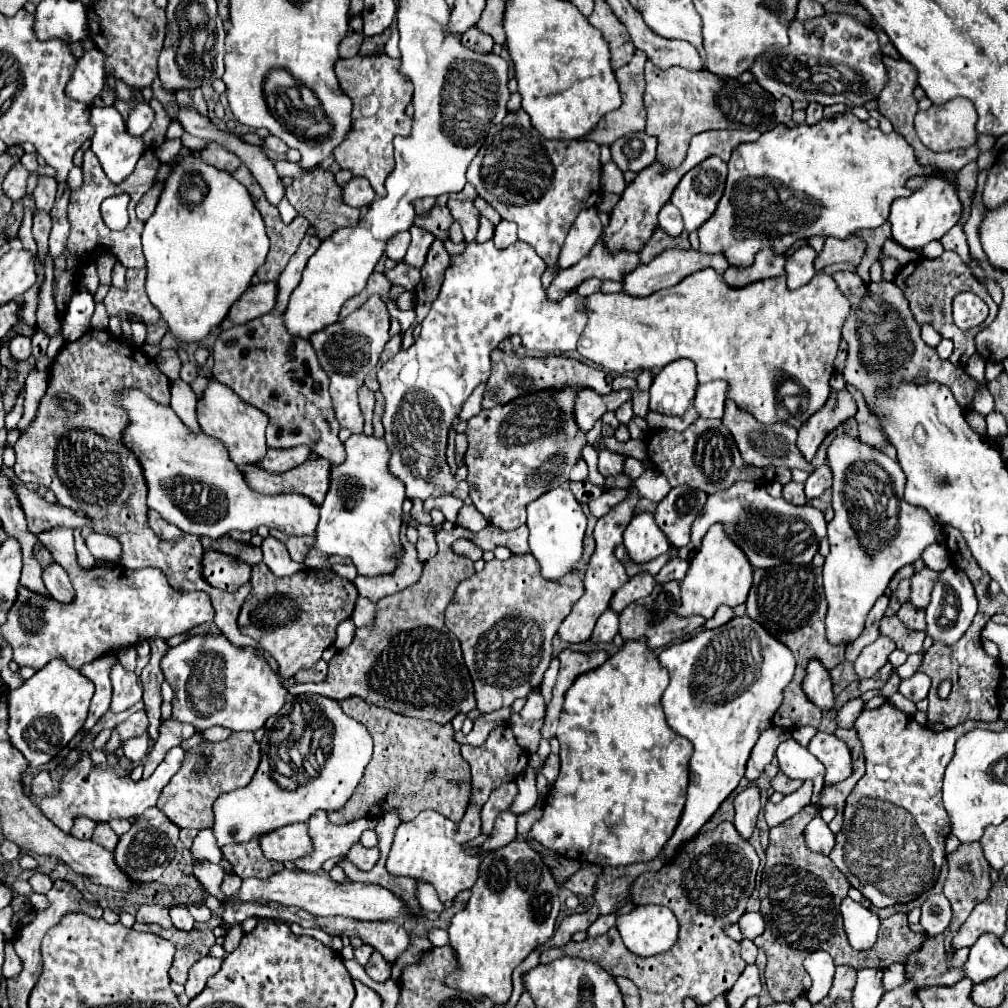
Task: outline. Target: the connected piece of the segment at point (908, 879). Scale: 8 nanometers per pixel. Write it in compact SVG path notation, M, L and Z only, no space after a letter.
M890 703L880 705L878 709L864 709L856 721L858 737L864 745L866 755L866 775L856 783L852 793L846 799L844 825L836 833L836 845L830 853L834 865L846 875L852 887L856 887L876 909L890 907L898 903L908 903L926 893L940 875L940 867L946 861L944 841L950 833L948 817L942 805L942 777L948 761L952 759L952 749L956 741L968 729L1004 729L1004 721L984 723L984 721L964 721L956 727L944 731L932 731L924 725L918 725L914 717L902 713Z

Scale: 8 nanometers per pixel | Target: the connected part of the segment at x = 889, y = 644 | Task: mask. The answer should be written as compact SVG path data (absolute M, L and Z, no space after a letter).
M878 637L874 643L870 643L868 647L862 649L862 653L858 655L858 659L854 661L854 673L860 679L868 679L874 677L878 673L878 669L888 661L888 655L896 649L894 641L888 637Z

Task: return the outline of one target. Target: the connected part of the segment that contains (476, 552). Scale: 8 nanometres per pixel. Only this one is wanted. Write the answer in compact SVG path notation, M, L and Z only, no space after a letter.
M458 539L458 541L454 543L454 551L456 551L458 555L464 555L464 557L472 559L472 561L482 559L482 551L480 551L472 541L468 541L468 539Z

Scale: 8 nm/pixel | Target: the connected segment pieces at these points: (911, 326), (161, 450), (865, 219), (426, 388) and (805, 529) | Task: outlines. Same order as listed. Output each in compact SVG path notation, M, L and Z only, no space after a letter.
M836 271L832 275L838 289L850 301L850 313L842 327L842 339L848 343L848 359L842 371L846 383L860 389L872 407L876 401L876 389L880 385L898 385L900 381L914 383L944 383L956 397L958 405L968 411L976 383L964 373L964 369L942 361L938 353L920 339L920 327L912 321L908 301L902 291L890 281L864 283L862 277L854 271Z
M122 389L114 403L118 407L122 407L128 417L128 425L122 435L122 443L124 443L124 447L128 447L134 453L134 457L138 459L138 463L142 467L142 475L144 475L146 487L148 487L148 507L156 509L160 513L160 517L166 519L168 523L176 525L184 533L194 533L198 537L210 537L210 539L220 539L222 535L226 535L228 531L234 531L234 529L236 531L254 531L260 525L266 525L270 529L278 529L286 535L296 535L296 537L316 533L318 513L320 513L318 505L312 505L308 501L308 497L296 495L296 493L272 497L272 495L262 495L262 493L254 491L246 483L244 473L228 457L228 451L224 449L224 445L220 445L220 441L214 441L212 437L208 437L204 433L190 431L168 405L160 405L160 403L152 401L152 397L148 397L140 389Z
M846 113L846 115L836 115L836 119L828 121L828 119L822 119L820 123L808 127L808 125L796 125L796 127L786 127L786 125L780 125L772 131L766 131L758 141L754 143L746 143L746 145L738 145L734 151L732 151L732 157L728 161L728 181L726 181L726 189L724 189L724 195L720 199L720 205L716 209L716 213L700 227L698 231L698 237L700 237L700 251L702 253L724 253L726 261L730 267L736 267L736 269L746 269L748 265L754 263L754 257L760 249L764 247L770 247L774 249L774 253L784 253L788 251L794 241L800 241L800 239L810 239L814 235L818 237L836 237L836 239L846 239L850 235L854 235L856 231L862 231L862 229L872 229L872 227L880 227L886 219L888 219L888 213L890 213L890 205L894 199L900 199L900 197L908 197L912 191L906 187L906 181L908 179L914 179L914 177L930 177L930 175L940 175L944 177L946 181L950 181L952 185L958 185L958 179L952 171L944 171L944 173L938 173L934 167L930 165L920 165L920 161L916 159L914 155L914 149L904 141L904 137L900 137L898 133L882 133L880 129L870 129L868 123L864 121L858 121L858 117L854 117L852 113Z
M470 241L466 243L466 249L460 253L460 255L452 255L450 257L450 267L446 269L446 277L444 277L444 283L442 283L442 289L440 289L440 295L438 299L432 303L432 309L430 313L426 315L426 319L422 321L422 331L420 331L420 337L416 339L416 343L410 347L410 349L402 349L398 351L388 363L384 363L378 371L378 381L380 381L380 391L386 399L386 413L382 417L384 421L384 427L386 427L386 443L388 443L388 451L390 451L390 461L388 461L388 471L400 479L406 487L406 497L408 499L428 499L428 497L438 497L438 495L452 495L458 487L450 467L446 465L446 459L444 459L444 453L446 453L446 439L448 439L448 427L452 425L452 421L456 419L460 407L464 405L464 401L470 397L470 393L480 385L480 383L486 383L488 377L490 377L490 353L492 349L498 347L498 343L510 335L520 335L522 337L522 345L526 349L536 349L536 351L552 353L566 353L568 351L574 351L576 349L576 343L578 343L578 337L584 329L584 309L582 309L582 299L578 293L572 293L572 295L566 295L564 299L560 301L548 301L546 299L546 291L540 283L540 277L544 273L546 265L544 261L540 261L540 257L536 255L536 251L530 247L530 245L524 245L522 241L516 241L514 245L506 247L506 249L496 249L494 247L494 241L486 241L486 243L476 243L476 241Z
M736 481L732 487L708 495L704 511L692 523L690 543L680 549L680 559L690 559L694 551L698 551L702 537L714 525L722 523L724 533L742 549L748 557L752 569L770 569L782 563L810 563L818 553L818 543L826 535L826 519L824 513L814 509L812 505L792 505L784 499L774 499L766 493L766 489L752 481Z

